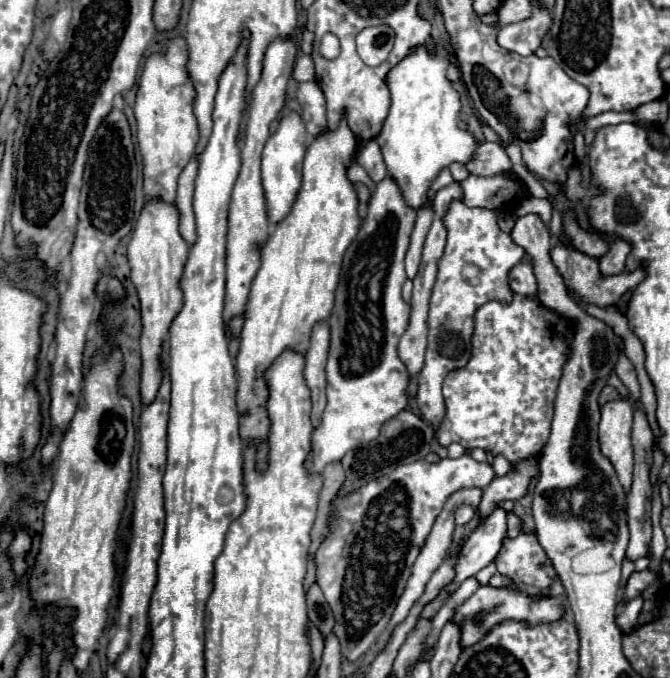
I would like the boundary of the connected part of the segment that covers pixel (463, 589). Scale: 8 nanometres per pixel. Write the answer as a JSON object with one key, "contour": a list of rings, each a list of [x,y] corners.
{"contour":[[[475,576],[467,578],[455,591],[455,594],[451,596],[451,600],[449,600],[449,606],[453,606],[453,608],[455,608],[455,606],[457,606],[457,604],[461,604],[463,600],[467,600],[467,598],[469,598],[469,596],[471,596],[478,587],[479,583]]]}

